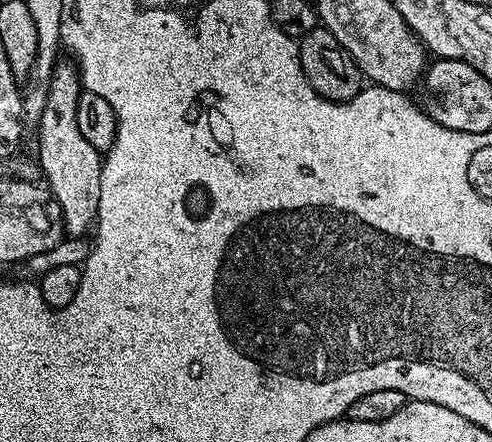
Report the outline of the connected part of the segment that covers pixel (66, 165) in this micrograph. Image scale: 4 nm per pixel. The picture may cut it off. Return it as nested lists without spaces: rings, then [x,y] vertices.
[[[63,59],[58,62],[46,84],[45,109],[37,128],[37,164],[46,188],[61,207],[64,234],[82,237],[94,226],[99,216],[103,157],[100,150],[86,141],[85,135],[81,135],[81,127],[77,127],[77,99],[81,92],[81,82],[78,68],[70,60],[67,61]]]

